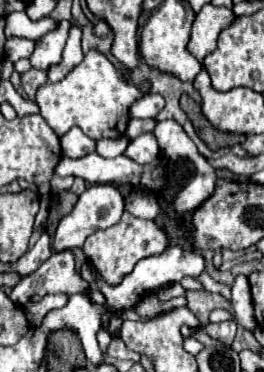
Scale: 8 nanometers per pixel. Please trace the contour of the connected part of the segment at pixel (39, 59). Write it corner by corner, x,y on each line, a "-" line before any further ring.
62,21
58,29
46,33
42,39
38,39
38,45
30,57
30,63
34,69
48,71
52,65
58,65
62,61
62,49
68,39
70,23

